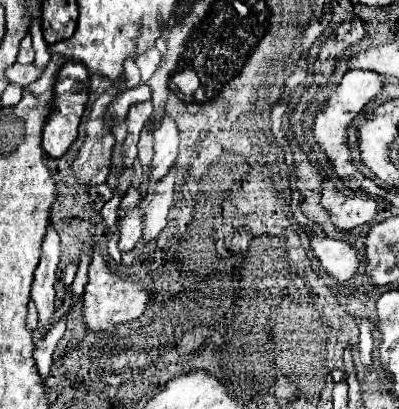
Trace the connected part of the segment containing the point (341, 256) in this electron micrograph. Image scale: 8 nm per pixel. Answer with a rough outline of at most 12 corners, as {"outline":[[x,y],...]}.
{"outline":[[310,235],[320,269],[338,283],[360,263],[352,245],[326,235]]}

